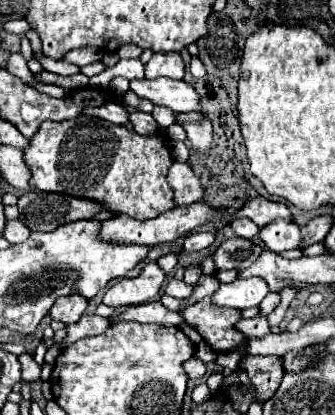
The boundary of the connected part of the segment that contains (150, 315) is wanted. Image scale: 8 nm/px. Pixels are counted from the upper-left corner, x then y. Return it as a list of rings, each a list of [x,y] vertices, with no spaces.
[[[151,300],[141,306],[131,306],[125,312],[121,312],[119,316],[111,318],[111,322],[117,322],[121,318],[137,320],[137,322],[151,322],[151,324],[161,324],[161,326],[181,326],[183,324],[183,318],[179,316],[179,312],[167,310],[159,300]]]

